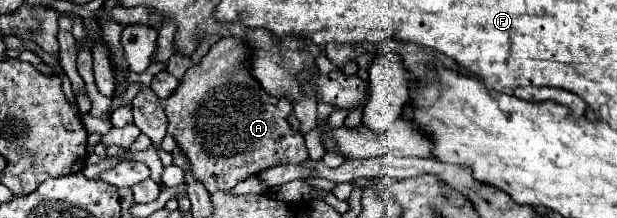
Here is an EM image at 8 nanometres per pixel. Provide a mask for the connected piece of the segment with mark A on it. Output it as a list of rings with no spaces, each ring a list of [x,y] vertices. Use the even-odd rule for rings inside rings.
[[[220,38],[208,54],[182,76],[180,86],[168,98],[160,100],[168,118],[168,134],[174,136],[188,156],[194,178],[202,182],[210,194],[230,190],[262,170],[290,162],[302,166],[308,160],[304,136],[288,122],[294,110],[292,102],[268,96],[248,74],[246,58],[248,48],[244,42]]]

